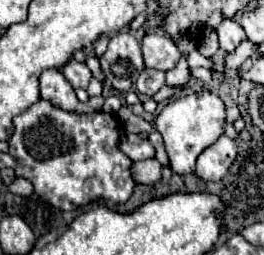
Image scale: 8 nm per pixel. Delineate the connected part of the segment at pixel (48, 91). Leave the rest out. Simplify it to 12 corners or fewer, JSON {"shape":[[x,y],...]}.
{"shape":[[60,69],[42,71],[40,95],[50,103],[78,111],[72,85]]}

